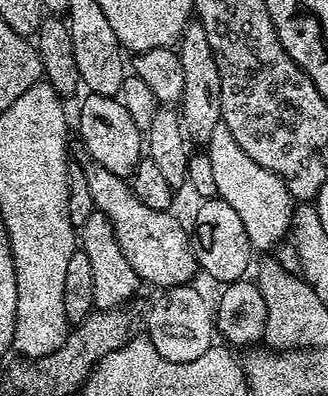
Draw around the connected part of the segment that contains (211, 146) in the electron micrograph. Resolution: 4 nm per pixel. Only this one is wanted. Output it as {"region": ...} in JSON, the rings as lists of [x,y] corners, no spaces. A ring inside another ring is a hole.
{"region":[[[222,123],[215,127],[211,139],[207,142],[207,156],[211,159],[211,167],[215,174],[217,196],[231,203],[231,208],[239,214],[243,228],[247,230],[249,241],[254,250],[273,251],[281,240],[286,240],[293,224],[295,199],[289,194],[285,180],[277,173],[267,171],[267,167],[259,167],[239,143],[235,143],[235,135]]]}

